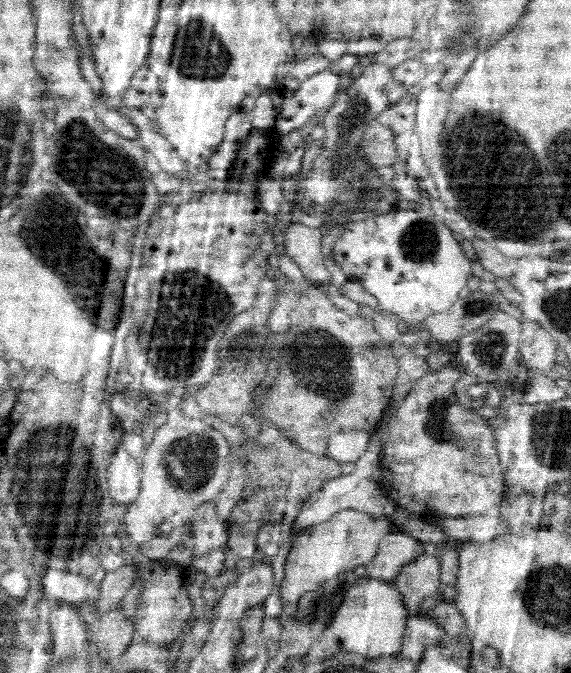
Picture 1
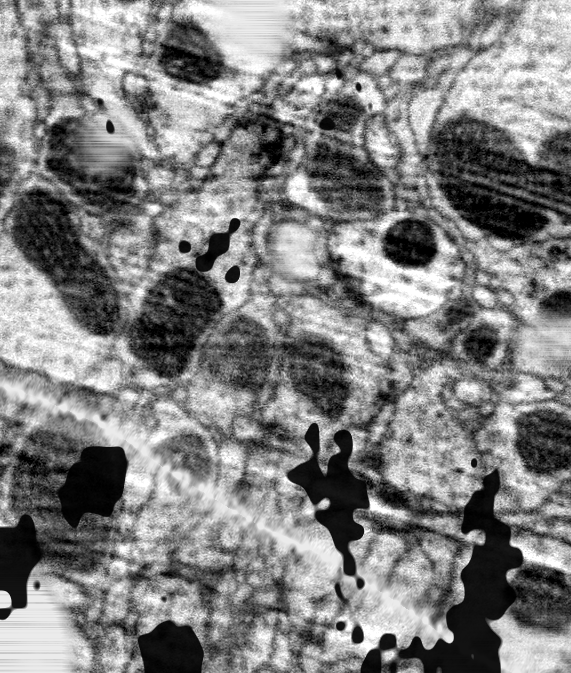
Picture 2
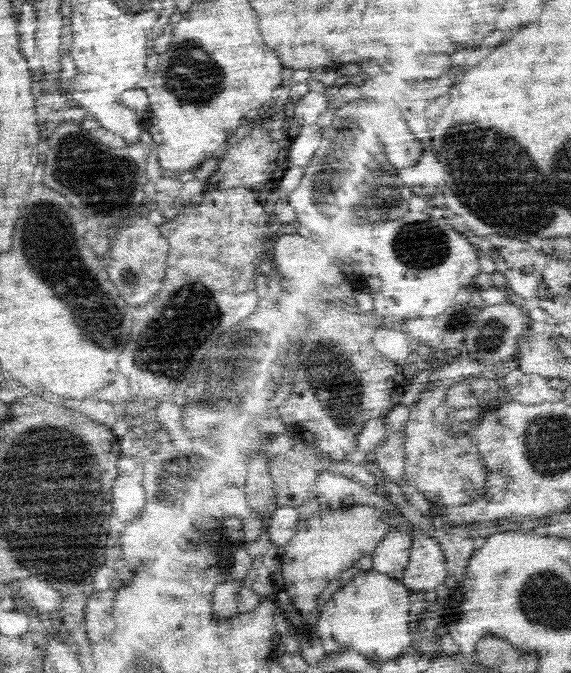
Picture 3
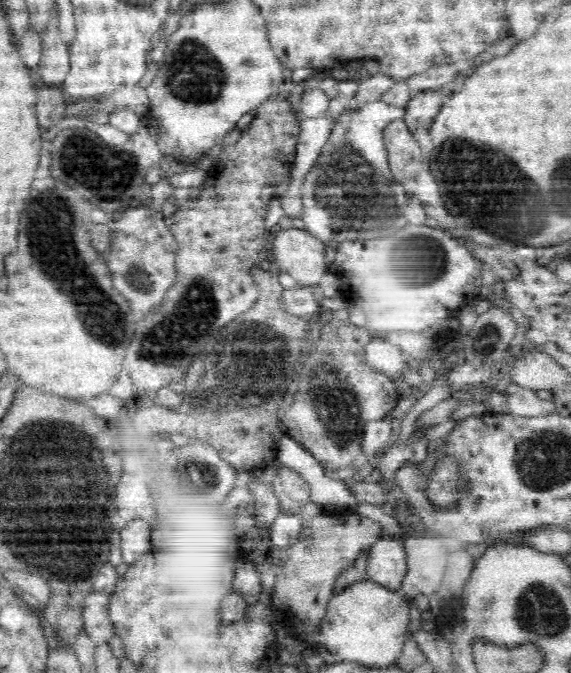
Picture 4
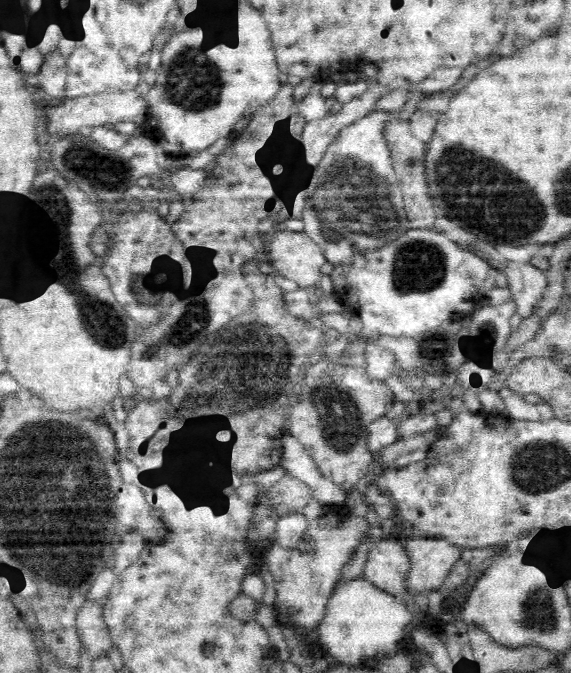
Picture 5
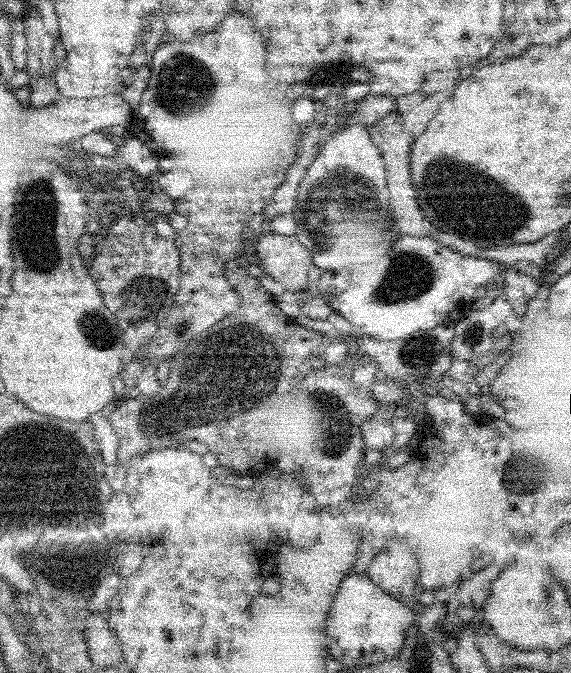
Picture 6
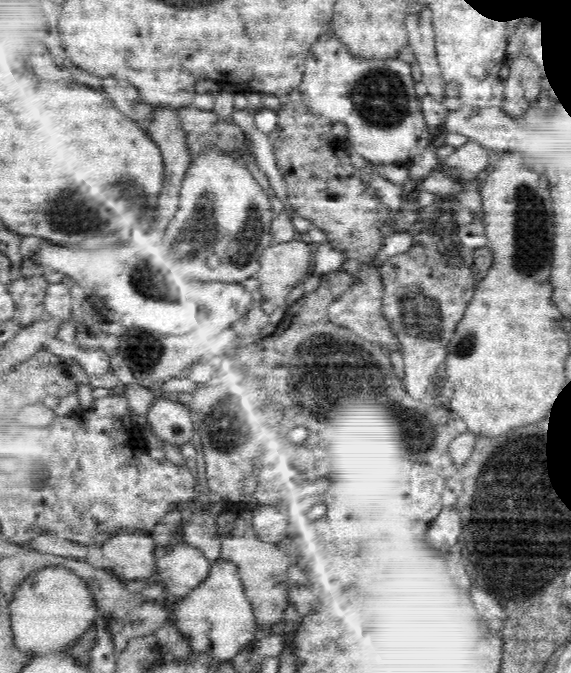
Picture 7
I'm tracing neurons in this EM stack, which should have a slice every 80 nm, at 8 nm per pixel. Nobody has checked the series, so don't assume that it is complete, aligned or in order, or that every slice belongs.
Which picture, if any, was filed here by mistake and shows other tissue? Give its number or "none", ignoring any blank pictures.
none

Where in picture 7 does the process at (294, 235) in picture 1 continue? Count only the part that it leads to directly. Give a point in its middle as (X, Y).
(281, 266)

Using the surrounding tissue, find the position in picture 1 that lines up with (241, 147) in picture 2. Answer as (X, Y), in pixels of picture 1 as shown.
(249, 151)

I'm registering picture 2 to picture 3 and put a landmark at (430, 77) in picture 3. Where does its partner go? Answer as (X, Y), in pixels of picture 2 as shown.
(420, 81)

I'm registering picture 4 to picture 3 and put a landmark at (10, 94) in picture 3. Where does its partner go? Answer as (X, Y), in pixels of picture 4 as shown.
(13, 87)

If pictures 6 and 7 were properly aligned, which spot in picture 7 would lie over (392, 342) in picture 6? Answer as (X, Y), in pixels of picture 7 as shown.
(165, 334)

